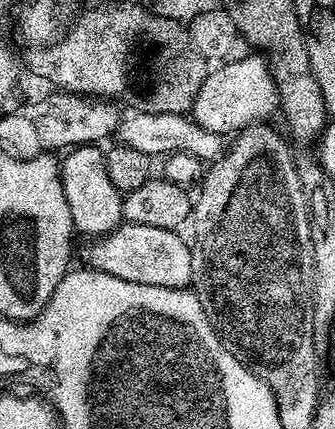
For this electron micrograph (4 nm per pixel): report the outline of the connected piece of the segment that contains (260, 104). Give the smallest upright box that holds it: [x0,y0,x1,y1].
[190,53,279,136]

